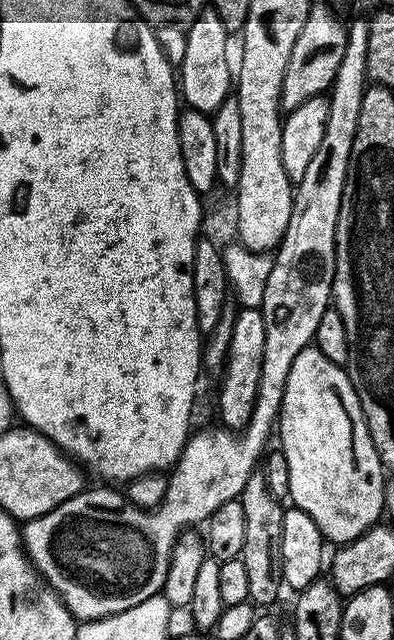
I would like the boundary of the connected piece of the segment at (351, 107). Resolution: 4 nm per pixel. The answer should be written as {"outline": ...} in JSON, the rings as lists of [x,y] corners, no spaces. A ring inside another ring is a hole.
{"outline":[[[367,21],[350,22],[347,25],[347,42],[345,43],[345,55],[341,59],[341,67],[337,67],[337,75],[333,79],[327,102],[329,103],[329,123],[325,123],[325,135],[321,138],[321,147],[317,147],[317,155],[313,155],[312,162],[309,163],[308,170],[305,175],[295,185],[295,206],[289,215],[289,227],[285,231],[285,235],[281,239],[278,249],[274,250],[272,270],[269,272],[269,279],[266,280],[264,301],[262,303],[263,318],[265,319],[265,359],[263,360],[263,374],[261,375],[261,383],[259,384],[259,394],[257,395],[257,403],[253,415],[249,419],[246,429],[234,430],[226,427],[218,427],[219,429],[203,429],[192,432],[187,438],[187,445],[183,448],[183,453],[175,462],[169,473],[169,484],[167,487],[167,497],[159,504],[157,509],[142,509],[137,507],[132,501],[128,501],[122,492],[119,493],[115,487],[99,487],[103,489],[84,488],[83,492],[73,495],[73,499],[65,499],[65,503],[58,505],[53,511],[49,511],[45,515],[35,517],[32,521],[26,522],[22,526],[21,536],[23,539],[23,552],[27,554],[27,558],[31,560],[35,570],[42,575],[44,581],[62,597],[67,610],[71,612],[71,616],[76,622],[82,623],[85,621],[96,621],[102,617],[109,615],[117,615],[121,611],[129,611],[129,607],[137,607],[137,603],[145,603],[145,599],[150,597],[160,596],[164,592],[167,584],[167,576],[169,575],[169,567],[171,566],[171,556],[179,543],[179,534],[195,527],[195,524],[206,522],[208,517],[213,515],[213,511],[217,511],[217,507],[221,507],[221,503],[226,501],[234,501],[242,494],[245,483],[249,479],[251,473],[256,472],[258,463],[264,456],[265,450],[268,448],[267,440],[272,440],[273,430],[276,428],[279,420],[279,405],[283,401],[285,395],[285,383],[289,379],[289,367],[293,367],[293,359],[297,359],[297,355],[301,355],[301,351],[307,345],[312,344],[315,340],[315,332],[317,331],[317,323],[321,323],[321,315],[325,315],[325,311],[332,304],[331,288],[333,287],[333,279],[335,278],[335,228],[337,227],[337,215],[341,211],[341,195],[345,191],[345,179],[349,171],[349,155],[353,151],[353,139],[357,135],[357,119],[361,116],[361,99],[365,95],[365,91],[369,88],[367,79],[367,52],[369,51],[369,27]]]}

